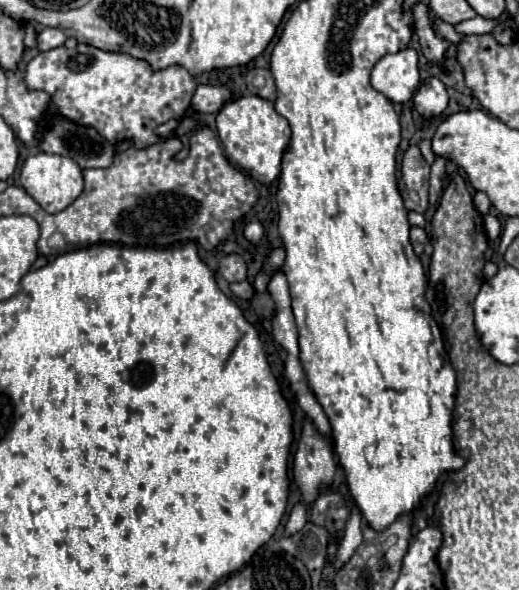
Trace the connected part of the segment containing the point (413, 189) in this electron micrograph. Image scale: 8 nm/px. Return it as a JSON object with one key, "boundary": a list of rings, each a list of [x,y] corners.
{"boundary":[[[412,144],[404,156],[400,166],[400,194],[404,198],[404,206],[414,212],[426,212],[428,208],[428,178],[430,164],[422,158],[420,148]]]}

